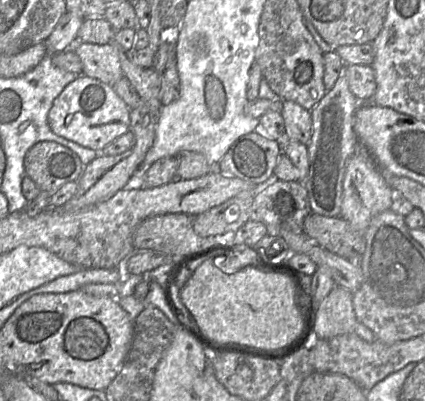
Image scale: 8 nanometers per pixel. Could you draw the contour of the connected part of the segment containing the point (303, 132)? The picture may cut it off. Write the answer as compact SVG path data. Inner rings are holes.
M283 100L281 114L285 123L286 138L307 145L312 134L311 111L299 104Z

